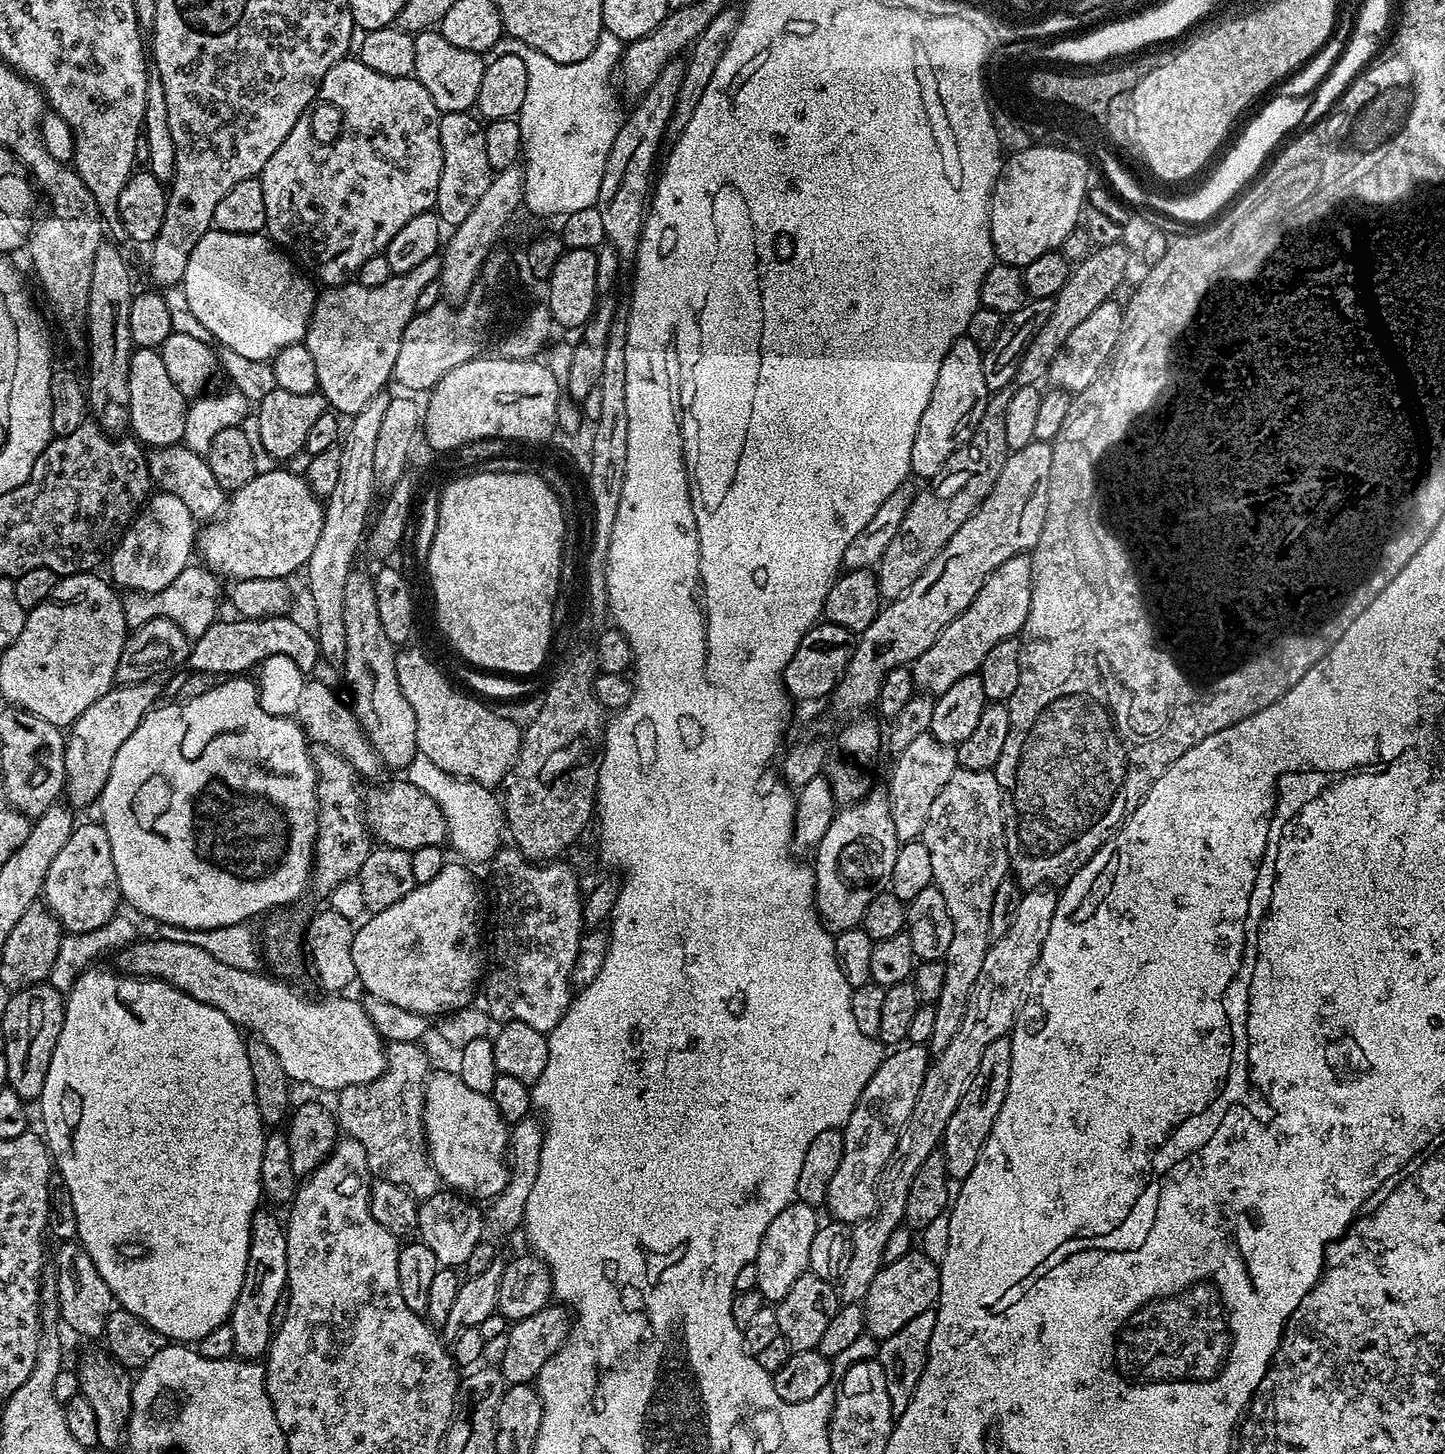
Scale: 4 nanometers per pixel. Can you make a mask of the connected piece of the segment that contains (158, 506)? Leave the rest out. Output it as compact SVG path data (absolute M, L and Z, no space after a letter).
M163 490L157 491L140 509L136 519L128 525L127 532L111 549L111 583L121 589L124 587L128 592L162 590L174 578L178 578L184 568L189 567L191 560L188 559L194 556L197 530L197 521L190 514L190 510L186 510L182 498Z

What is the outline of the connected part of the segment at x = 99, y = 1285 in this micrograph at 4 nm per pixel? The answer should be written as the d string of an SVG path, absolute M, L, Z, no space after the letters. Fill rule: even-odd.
M64 1242L59 1247L60 1249L56 1252L54 1287L60 1307L60 1319L82 1336L103 1337L106 1318L114 1307L110 1286L106 1286L106 1282L102 1282L102 1274L98 1274L98 1266L94 1266L94 1262L83 1244Z

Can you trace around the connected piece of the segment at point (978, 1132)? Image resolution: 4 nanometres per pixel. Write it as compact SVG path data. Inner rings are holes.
M1008 1036L994 1038L986 1051L982 1053L982 1062L978 1062L978 1070L966 1086L966 1094L962 1094L962 1102L958 1102L958 1110L950 1114L950 1122L946 1122L946 1130L942 1141L942 1151L946 1170L953 1181L965 1180L974 1170L974 1162L982 1154L982 1146L994 1126L994 1118L998 1118L998 1110L1002 1110L1002 1102L1006 1102L1006 1090L1010 1086L1010 1050L1012 1042Z

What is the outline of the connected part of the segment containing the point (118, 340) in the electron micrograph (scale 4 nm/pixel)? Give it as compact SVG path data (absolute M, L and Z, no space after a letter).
M102 242L94 253L94 270L90 277L90 302L86 325L86 353L88 352L88 380L86 395L91 419L113 438L120 438L130 428L130 358L134 345L130 338L130 306L134 295L132 272L114 245Z

